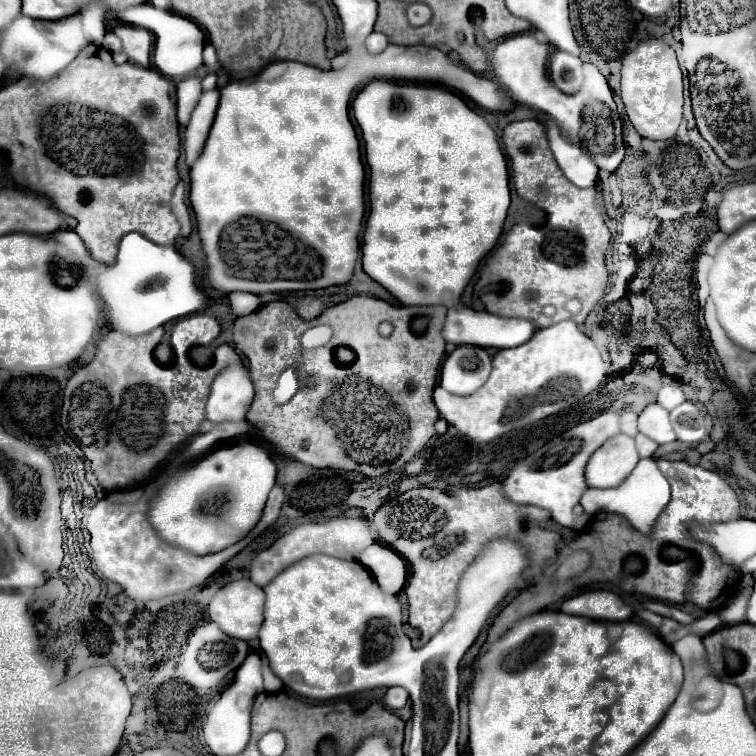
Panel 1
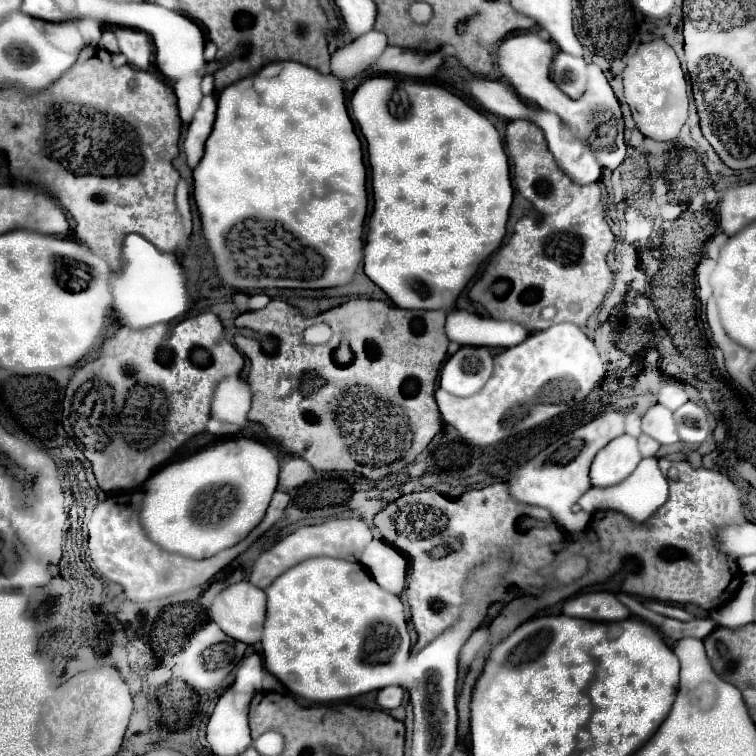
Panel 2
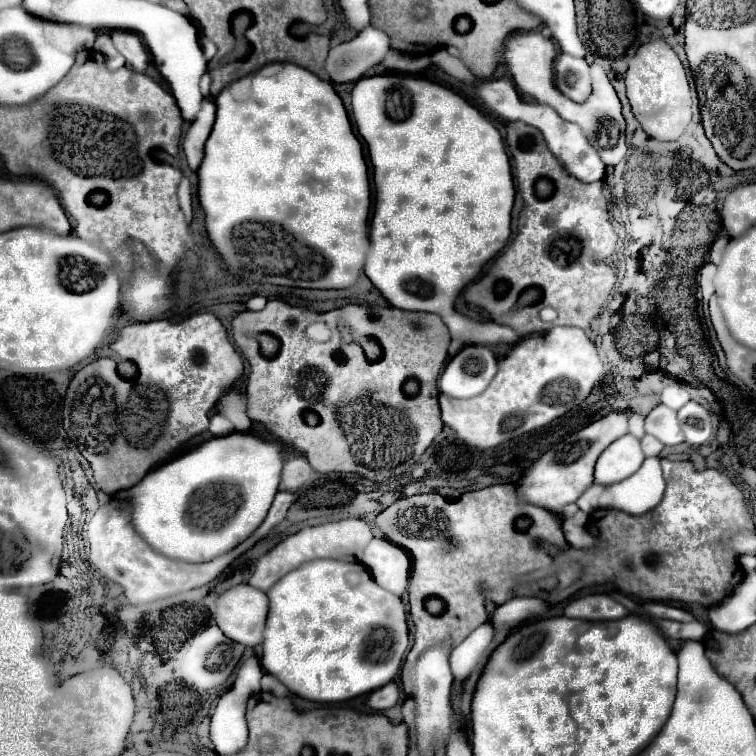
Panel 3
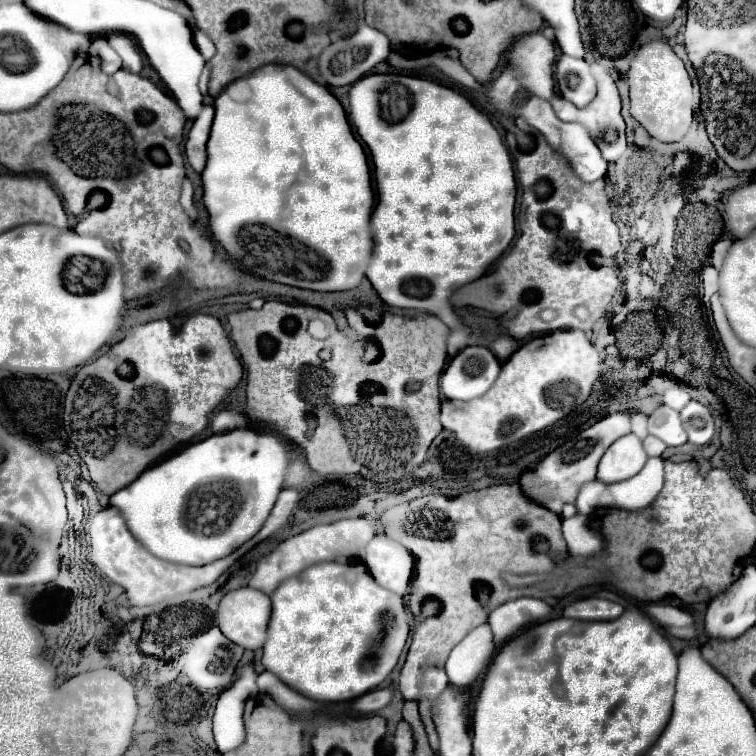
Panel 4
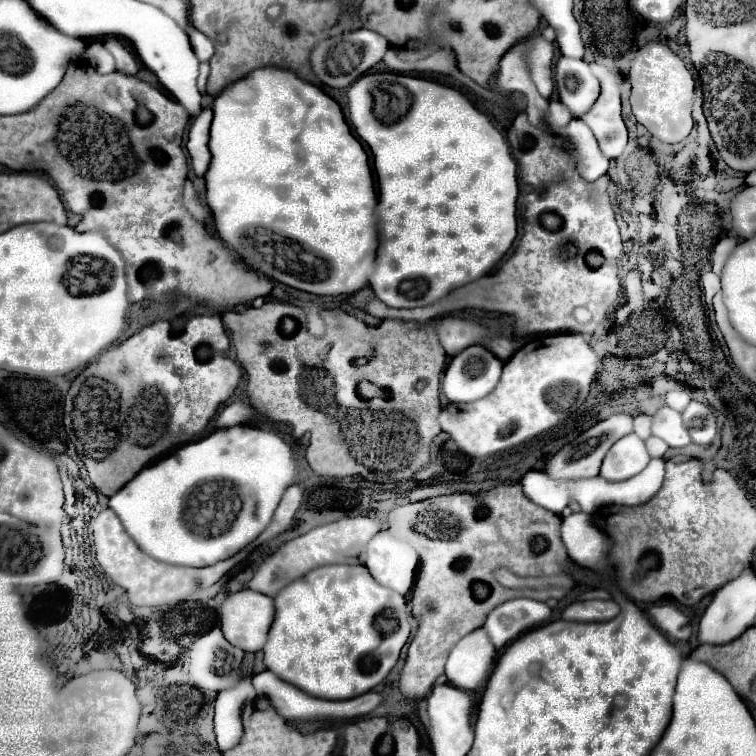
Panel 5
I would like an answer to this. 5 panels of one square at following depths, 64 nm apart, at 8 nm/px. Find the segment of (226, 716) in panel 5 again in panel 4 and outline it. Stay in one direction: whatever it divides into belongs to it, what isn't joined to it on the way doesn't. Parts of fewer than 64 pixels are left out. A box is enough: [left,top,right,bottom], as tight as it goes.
[214,664,258,754]

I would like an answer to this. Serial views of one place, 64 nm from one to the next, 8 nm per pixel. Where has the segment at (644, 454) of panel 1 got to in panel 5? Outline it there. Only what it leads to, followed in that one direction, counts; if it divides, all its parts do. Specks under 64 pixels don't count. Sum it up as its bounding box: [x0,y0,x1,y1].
[646,436,668,458]

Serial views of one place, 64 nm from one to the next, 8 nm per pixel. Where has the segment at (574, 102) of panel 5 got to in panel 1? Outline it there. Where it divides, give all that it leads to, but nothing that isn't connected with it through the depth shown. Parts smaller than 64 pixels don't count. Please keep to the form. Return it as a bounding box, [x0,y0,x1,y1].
[550,52,582,92]

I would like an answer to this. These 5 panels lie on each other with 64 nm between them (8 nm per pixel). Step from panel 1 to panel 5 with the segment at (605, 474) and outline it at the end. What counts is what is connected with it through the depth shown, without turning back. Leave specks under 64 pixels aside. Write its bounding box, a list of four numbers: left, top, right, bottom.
[600,434,650,482]

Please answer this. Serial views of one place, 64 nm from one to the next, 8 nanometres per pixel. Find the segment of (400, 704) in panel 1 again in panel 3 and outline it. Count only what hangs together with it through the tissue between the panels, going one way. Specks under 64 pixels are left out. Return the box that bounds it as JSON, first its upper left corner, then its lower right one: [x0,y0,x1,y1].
[368,684,400,710]

